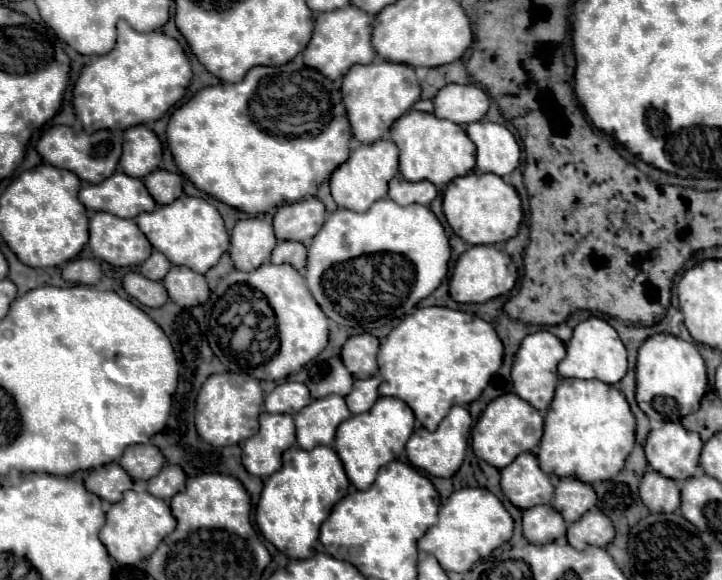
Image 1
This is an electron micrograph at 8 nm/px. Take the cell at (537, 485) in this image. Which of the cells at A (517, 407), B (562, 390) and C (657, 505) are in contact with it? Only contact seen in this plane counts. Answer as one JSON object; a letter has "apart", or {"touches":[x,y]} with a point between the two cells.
{"A":{"touches":[516,456]},"B":{"touches":[541,468]},"C":"apart"}

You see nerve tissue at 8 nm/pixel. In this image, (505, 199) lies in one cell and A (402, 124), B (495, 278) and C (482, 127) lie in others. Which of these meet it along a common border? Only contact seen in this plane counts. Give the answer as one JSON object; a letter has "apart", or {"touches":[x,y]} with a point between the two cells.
{"A":{"touches":[460,176]},"B":{"touches":[483,244]},"C":{"touches":[490,173]}}

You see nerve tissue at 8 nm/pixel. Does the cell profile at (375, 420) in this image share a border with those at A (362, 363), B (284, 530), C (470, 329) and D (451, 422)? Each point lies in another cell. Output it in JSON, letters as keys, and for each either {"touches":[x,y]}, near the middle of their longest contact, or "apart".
{"A":"apart","B":{"touches":[341,464]},"C":{"touches":[403,402]},"D":{"touches":[407,440]}}

